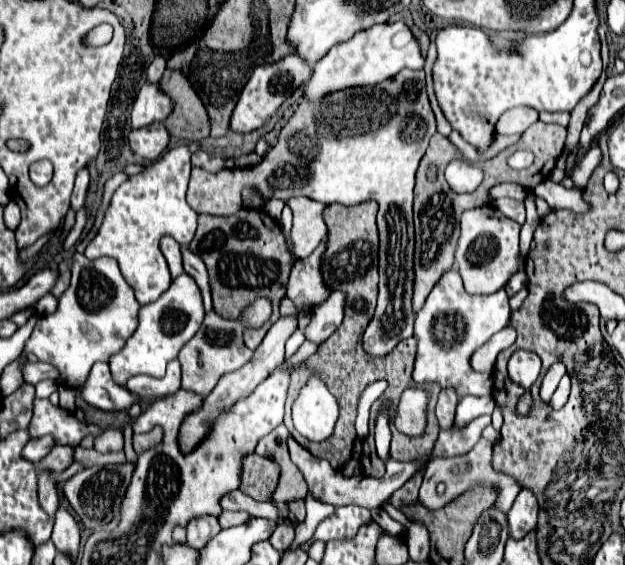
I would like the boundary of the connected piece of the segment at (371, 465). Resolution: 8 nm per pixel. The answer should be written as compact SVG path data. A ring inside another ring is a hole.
M368 199L364 203L358 203L354 207L344 207L344 205L332 203L324 209L324 219L326 219L326 225L328 225L328 249L326 249L324 259L322 259L322 273L324 273L326 283L332 289L344 291L348 295L348 299L346 299L346 315L344 315L342 325L338 327L338 331L334 335L330 335L330 339L326 339L320 345L320 349L312 357L308 357L308 361L306 361L306 365L310 369L314 369L324 379L328 391L336 397L336 401L340 405L340 417L338 417L334 435L330 439L326 439L322 443L304 443L304 447L310 453L314 453L316 457L324 457L328 463L342 463L342 467L352 459L352 441L356 441L356 429L354 429L356 407L358 407L358 399L360 399L364 387L368 387L374 381L383 379L388 381L389 387L383 397L378 399L371 408L369 435L368 439L364 439L364 455L360 459L362 471L370 477L382 477L384 475L384 465L376 457L376 449L374 449L374 425L376 416L386 401L391 402L389 408L392 431L390 452L398 461L426 457L430 453L436 437L438 437L438 431L440 431L438 419L434 415L434 405L436 405L436 399L438 399L438 393L440 393L438 383L424 383L424 389L430 393L426 433L418 439L410 439L410 437L404 437L402 433L394 429L396 405L398 405L398 401L406 387L414 387L412 367L414 367L414 359L416 359L416 339L410 337L406 341L400 341L398 347L394 347L384 357L370 357L362 349L362 343L360 343L362 333L364 333L366 325L370 323L370 319L374 315L378 297L379 234L376 223L377 212L378 204L372 199Z

